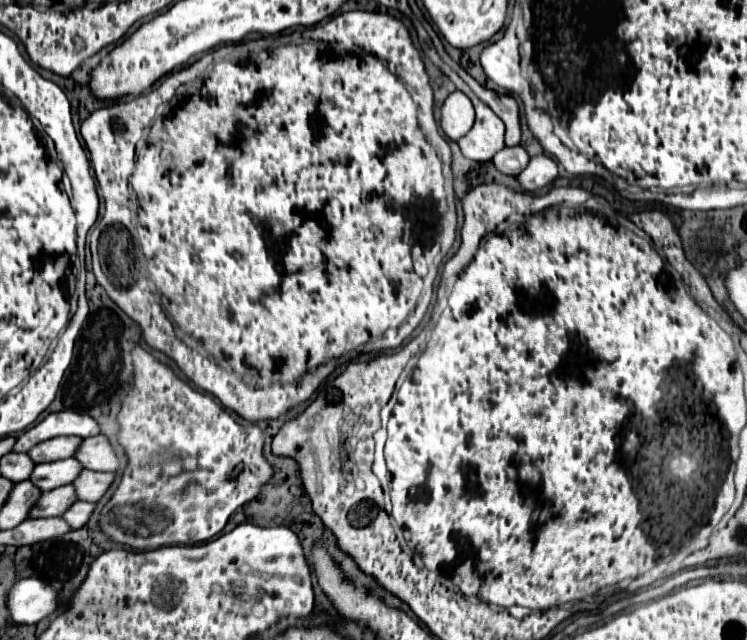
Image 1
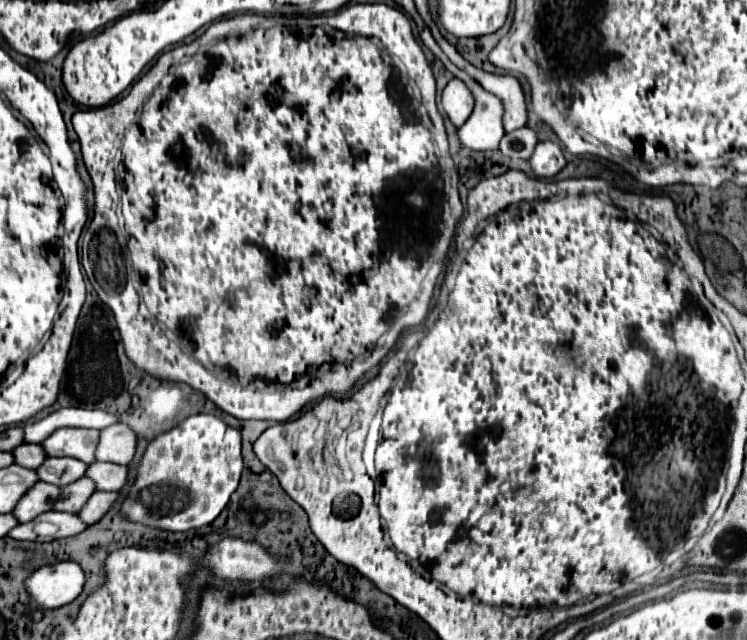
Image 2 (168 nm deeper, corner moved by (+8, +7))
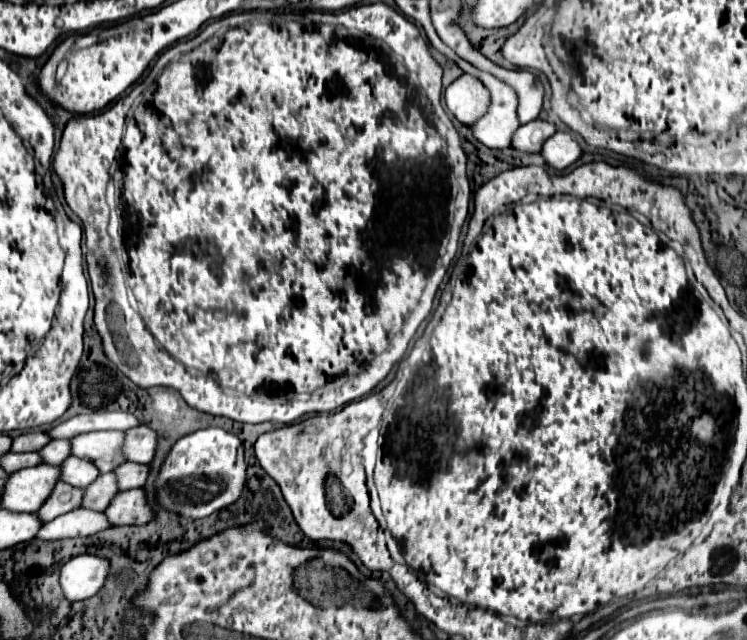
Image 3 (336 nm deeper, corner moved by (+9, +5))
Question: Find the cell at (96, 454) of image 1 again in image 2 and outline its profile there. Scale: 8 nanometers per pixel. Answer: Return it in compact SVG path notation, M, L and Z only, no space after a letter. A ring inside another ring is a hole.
M123 423L109 425L101 429L99 433L95 459L117 463L117 465L127 465L135 455L135 445L137 445L135 433L127 425Z

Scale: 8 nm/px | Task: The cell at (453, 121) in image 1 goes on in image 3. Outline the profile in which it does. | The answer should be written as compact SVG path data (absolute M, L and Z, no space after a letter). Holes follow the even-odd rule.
M466 73L446 89L444 99L450 113L454 113L454 117L464 125L476 123L490 107L490 91L486 85Z

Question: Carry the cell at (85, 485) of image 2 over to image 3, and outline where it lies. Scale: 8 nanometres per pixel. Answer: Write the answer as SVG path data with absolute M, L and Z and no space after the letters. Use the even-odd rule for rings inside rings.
M114 473L100 475L98 481L88 485L82 507L94 509L94 511L104 511L112 503L112 499L116 497L118 491L120 491L118 489L118 479L114 477Z

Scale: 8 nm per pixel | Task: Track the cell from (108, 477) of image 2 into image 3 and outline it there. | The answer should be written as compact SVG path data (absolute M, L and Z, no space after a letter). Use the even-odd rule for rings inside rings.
M128 461L126 465L120 465L114 473L118 477L118 487L122 491L126 491L126 489L134 489L134 487L144 487L148 473L150 473L150 465L140 465L140 463Z

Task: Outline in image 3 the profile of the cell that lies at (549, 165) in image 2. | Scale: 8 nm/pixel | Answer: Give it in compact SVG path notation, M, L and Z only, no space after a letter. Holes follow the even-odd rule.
M556 131L542 147L542 155L554 169L566 169L582 157L580 143L566 131Z

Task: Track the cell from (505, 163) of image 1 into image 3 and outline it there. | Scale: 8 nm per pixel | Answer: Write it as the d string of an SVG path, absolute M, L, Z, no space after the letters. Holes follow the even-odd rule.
M534 119L526 125L520 125L520 129L514 133L514 141L512 147L526 151L526 153L536 153L542 149L544 141L556 133L556 125L542 121L542 119Z

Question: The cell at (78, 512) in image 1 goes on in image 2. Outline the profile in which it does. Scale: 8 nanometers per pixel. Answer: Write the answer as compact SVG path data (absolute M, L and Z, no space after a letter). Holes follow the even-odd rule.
M95 491L95 493L89 497L89 501L83 505L83 509L77 513L79 519L81 519L83 523L87 523L87 525L99 521L99 519L107 513L107 509L113 505L113 501L115 501L117 497L119 497L119 493Z

